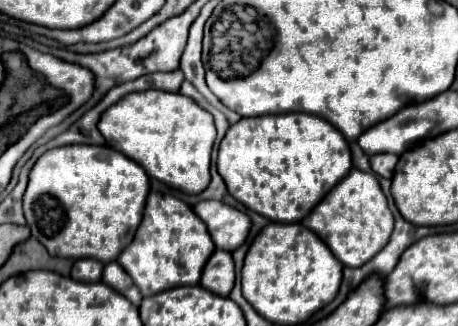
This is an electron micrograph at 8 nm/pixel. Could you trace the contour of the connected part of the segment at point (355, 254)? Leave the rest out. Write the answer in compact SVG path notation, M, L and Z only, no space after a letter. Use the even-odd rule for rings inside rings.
M353 168L329 194L311 210L303 224L313 230L345 266L363 266L373 258L393 232L393 214L387 206L387 198L381 192L377 178L369 172Z

